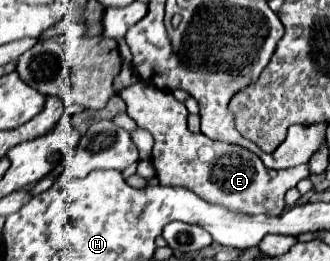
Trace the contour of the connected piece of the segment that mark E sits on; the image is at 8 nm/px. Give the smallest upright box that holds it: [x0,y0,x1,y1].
[120,82,310,216]

